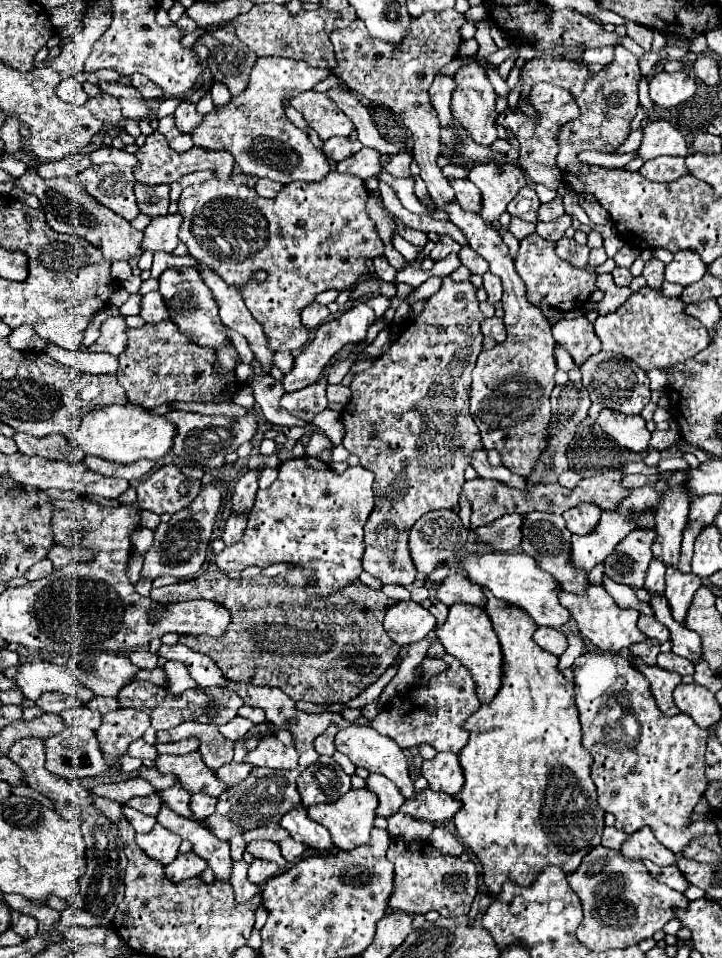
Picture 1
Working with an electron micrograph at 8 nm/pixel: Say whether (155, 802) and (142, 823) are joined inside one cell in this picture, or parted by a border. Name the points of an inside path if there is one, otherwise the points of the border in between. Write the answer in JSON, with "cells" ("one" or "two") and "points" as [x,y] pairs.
{"cells":"two","points":[[126,804],[130,807],[136,808],[138,811],[141,811],[146,815],[156,817]]}

